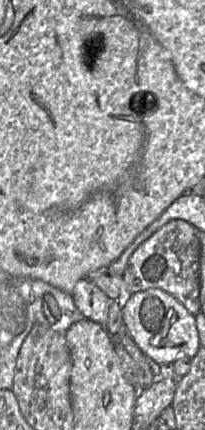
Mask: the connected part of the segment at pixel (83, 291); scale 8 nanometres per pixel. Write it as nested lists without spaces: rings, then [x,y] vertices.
[[[87,278],[80,279],[72,293],[73,301],[85,318],[105,326],[108,321],[109,298],[96,284]]]

